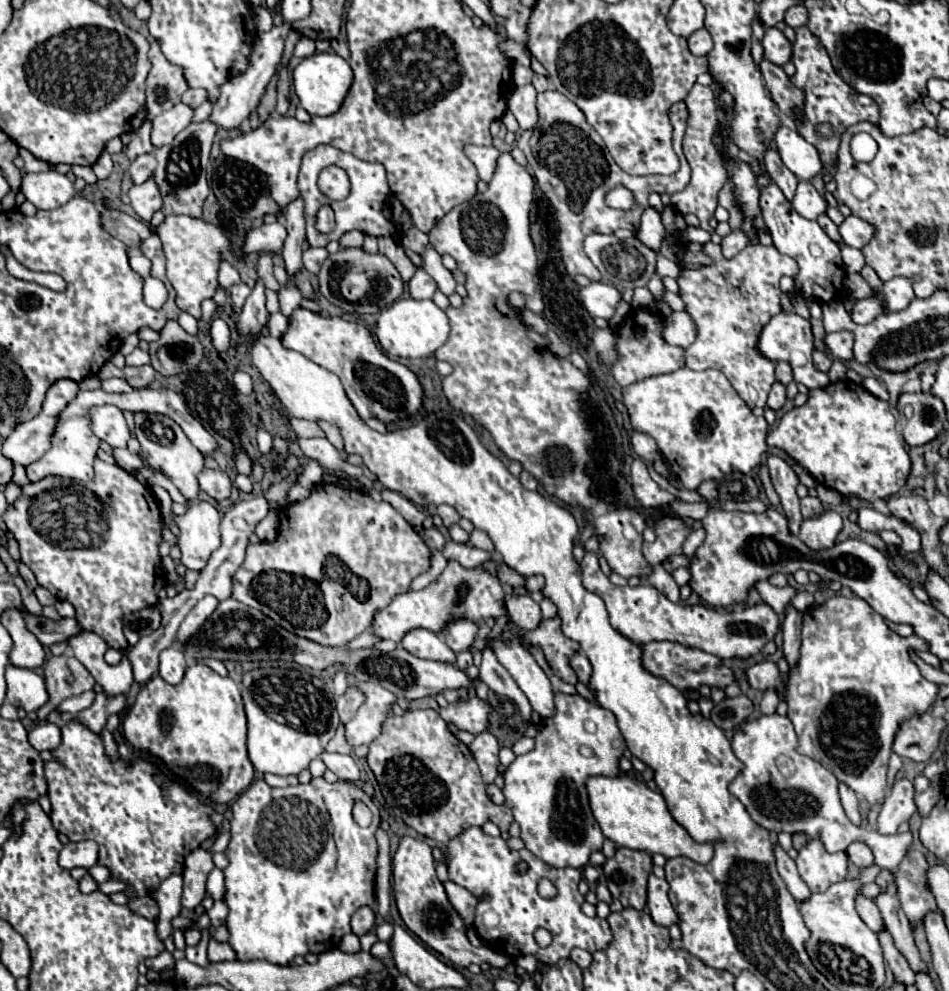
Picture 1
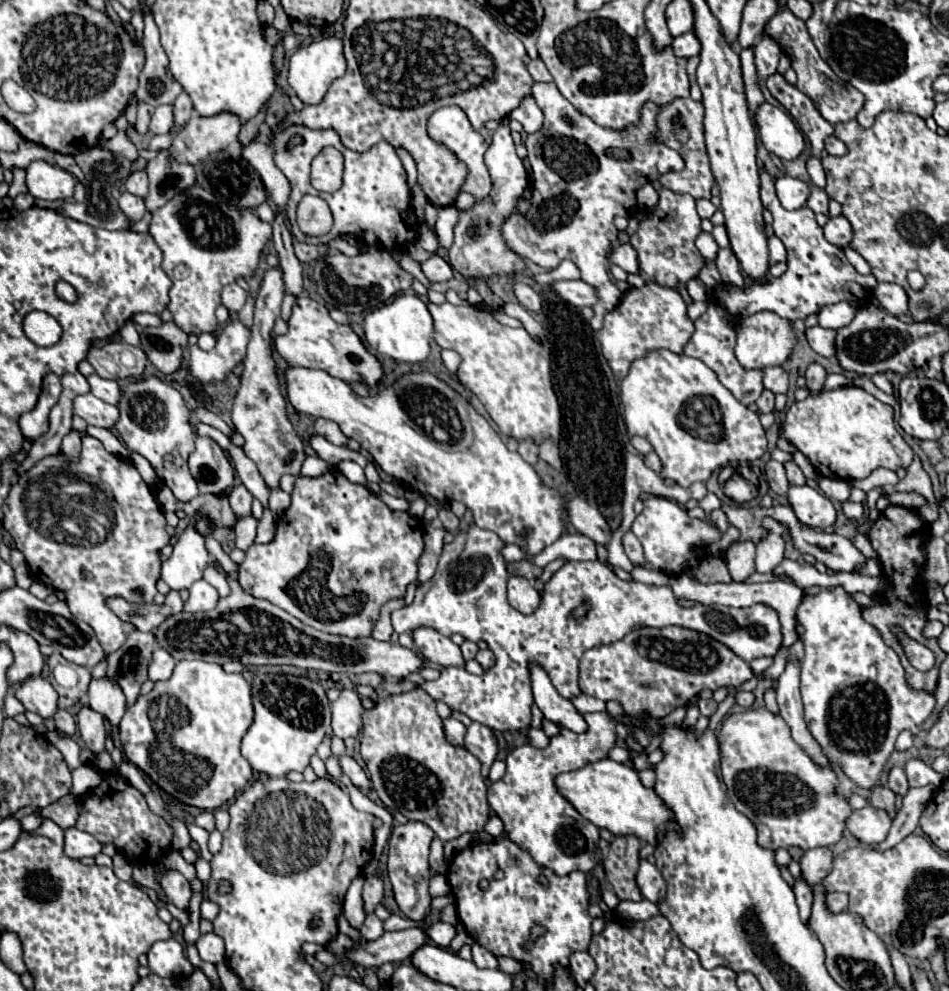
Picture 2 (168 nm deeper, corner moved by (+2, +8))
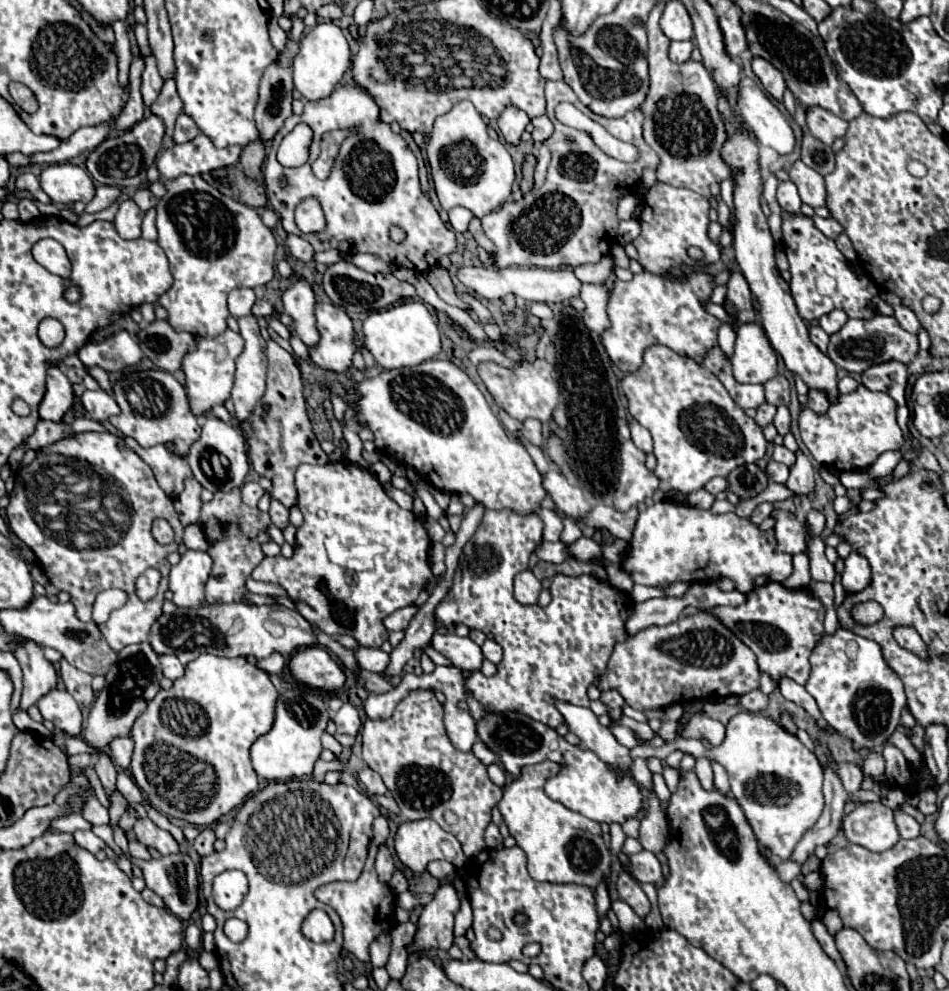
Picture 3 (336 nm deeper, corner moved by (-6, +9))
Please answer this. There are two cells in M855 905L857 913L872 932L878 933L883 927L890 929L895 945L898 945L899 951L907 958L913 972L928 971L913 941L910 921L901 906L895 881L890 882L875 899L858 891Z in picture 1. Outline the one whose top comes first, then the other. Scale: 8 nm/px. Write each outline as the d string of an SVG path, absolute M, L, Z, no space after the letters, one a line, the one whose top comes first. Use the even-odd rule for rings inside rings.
M890 882L884 891L880 891L874 901L881 912L885 927L890 929L895 945L898 945L899 951L907 958L913 972L928 971L920 958L915 941L913 941L910 932L910 921L901 906L896 882Z
M858 891L856 894L855 905L857 907L857 913L863 919L863 922L867 924L872 932L878 933L880 929L885 927L881 912L873 898L869 898Z

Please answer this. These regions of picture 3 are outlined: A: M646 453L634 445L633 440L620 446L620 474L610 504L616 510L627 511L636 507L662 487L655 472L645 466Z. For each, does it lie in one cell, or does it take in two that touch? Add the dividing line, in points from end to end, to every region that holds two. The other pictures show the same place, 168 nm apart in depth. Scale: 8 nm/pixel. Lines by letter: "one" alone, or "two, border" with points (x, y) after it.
A: one

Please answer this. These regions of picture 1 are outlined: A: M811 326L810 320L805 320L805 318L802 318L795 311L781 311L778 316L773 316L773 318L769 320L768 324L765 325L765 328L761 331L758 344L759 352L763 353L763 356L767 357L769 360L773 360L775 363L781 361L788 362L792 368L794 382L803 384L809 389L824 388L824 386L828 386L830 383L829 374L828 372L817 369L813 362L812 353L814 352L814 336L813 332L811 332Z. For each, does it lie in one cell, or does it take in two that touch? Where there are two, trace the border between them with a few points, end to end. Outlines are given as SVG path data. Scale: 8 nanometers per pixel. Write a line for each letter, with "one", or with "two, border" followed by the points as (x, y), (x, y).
A: one

